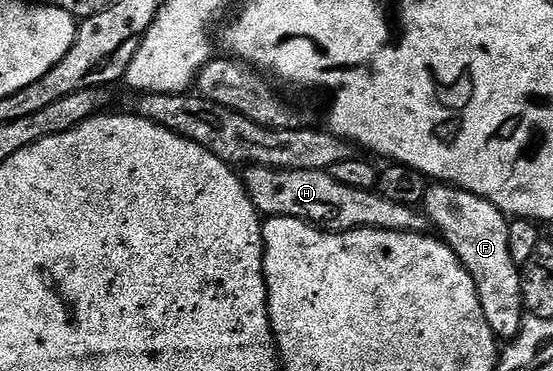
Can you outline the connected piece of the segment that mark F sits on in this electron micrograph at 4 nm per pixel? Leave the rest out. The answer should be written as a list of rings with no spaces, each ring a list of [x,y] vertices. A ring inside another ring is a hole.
[[[447,183],[429,184],[422,209],[429,222],[441,229],[439,232],[443,240],[448,242],[474,279],[478,299],[482,303],[482,315],[486,315],[490,331],[494,331],[501,342],[511,341],[518,335],[526,310],[520,278],[521,266],[510,259],[509,218],[498,207],[494,207],[494,203]]]

